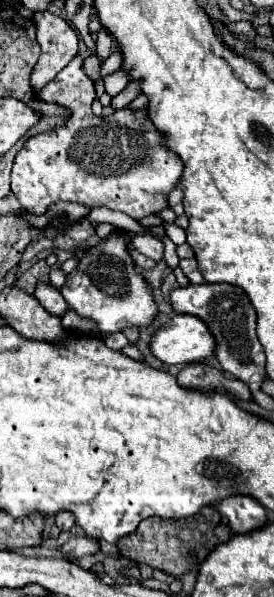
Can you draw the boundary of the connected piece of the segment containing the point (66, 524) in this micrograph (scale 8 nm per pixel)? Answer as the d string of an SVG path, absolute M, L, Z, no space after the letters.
M58 512L56 514L56 526L62 532L68 532L75 525L75 518L71 512Z

